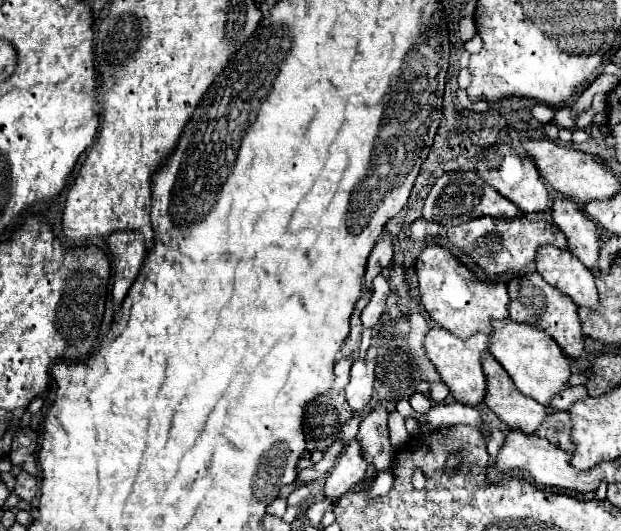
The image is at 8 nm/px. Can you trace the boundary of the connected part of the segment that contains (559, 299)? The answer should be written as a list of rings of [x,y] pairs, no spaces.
[[[538,272],[510,278],[508,292],[510,292],[510,320],[520,322],[520,324],[530,324],[530,326],[544,330],[546,334],[554,338],[560,350],[572,360],[578,360],[584,354],[584,336],[580,328],[578,308],[566,294],[550,286]]]

